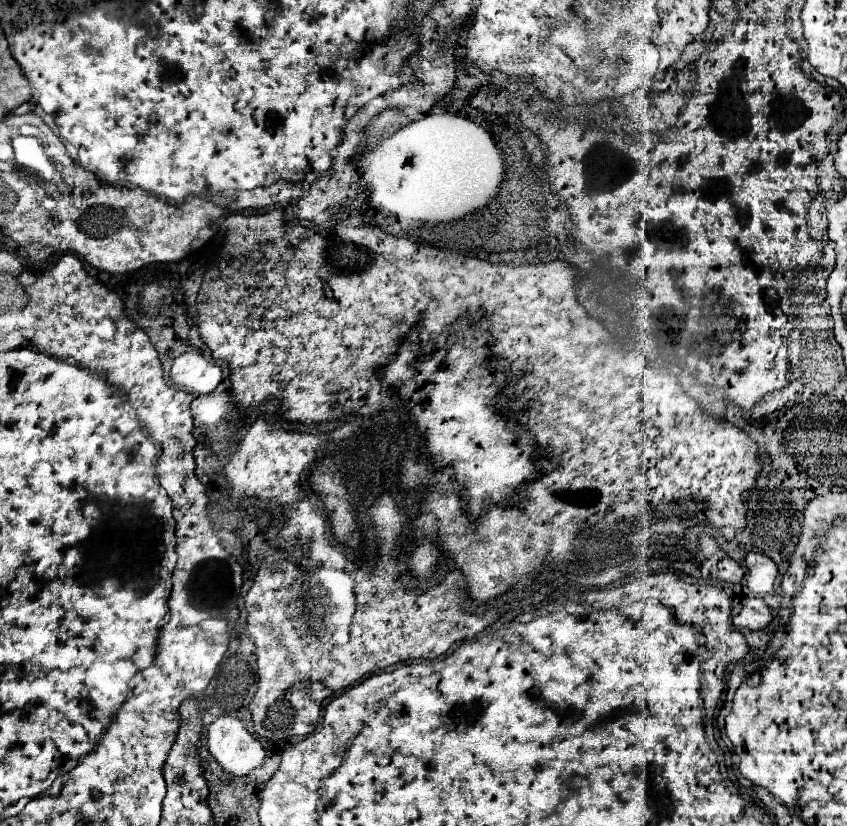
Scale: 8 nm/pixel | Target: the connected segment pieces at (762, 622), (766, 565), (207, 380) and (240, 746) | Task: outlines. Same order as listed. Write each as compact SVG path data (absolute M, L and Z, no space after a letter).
M755 598L739 612L739 616L733 618L733 626L749 628L749 630L763 630L771 624L771 620L773 620L773 616L771 616L771 610L765 604L765 600Z
M749 552L745 558L747 564L747 586L755 594L775 594L775 578L779 574L775 562L763 554Z
M185 352L173 360L171 382L175 388L191 394L209 394L221 382L221 368L205 360L199 352Z
M221 716L207 728L207 746L221 768L233 776L247 776L267 756L261 742L231 716Z

